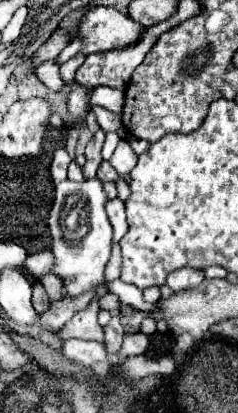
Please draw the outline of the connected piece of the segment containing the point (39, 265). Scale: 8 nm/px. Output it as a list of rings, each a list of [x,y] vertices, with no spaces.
[[[50,252],[32,254],[32,256],[28,258],[28,262],[24,264],[24,268],[26,268],[28,274],[34,278],[34,282],[42,286],[40,278],[42,278],[44,274],[50,274],[52,268],[54,268],[54,254],[50,254]]]

